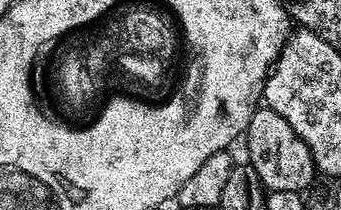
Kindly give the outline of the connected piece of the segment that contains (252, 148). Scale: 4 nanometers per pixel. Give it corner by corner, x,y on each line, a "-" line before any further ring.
259,108
254,111
244,135
245,142
246,154
250,157
247,158
248,165
258,173
267,191
302,192
305,191
305,186
312,185
314,178
316,179
314,161
308,152
308,144
304,144
304,140
300,140
300,136
292,132
292,124
288,124
288,120
284,120
284,116
280,116
275,110

